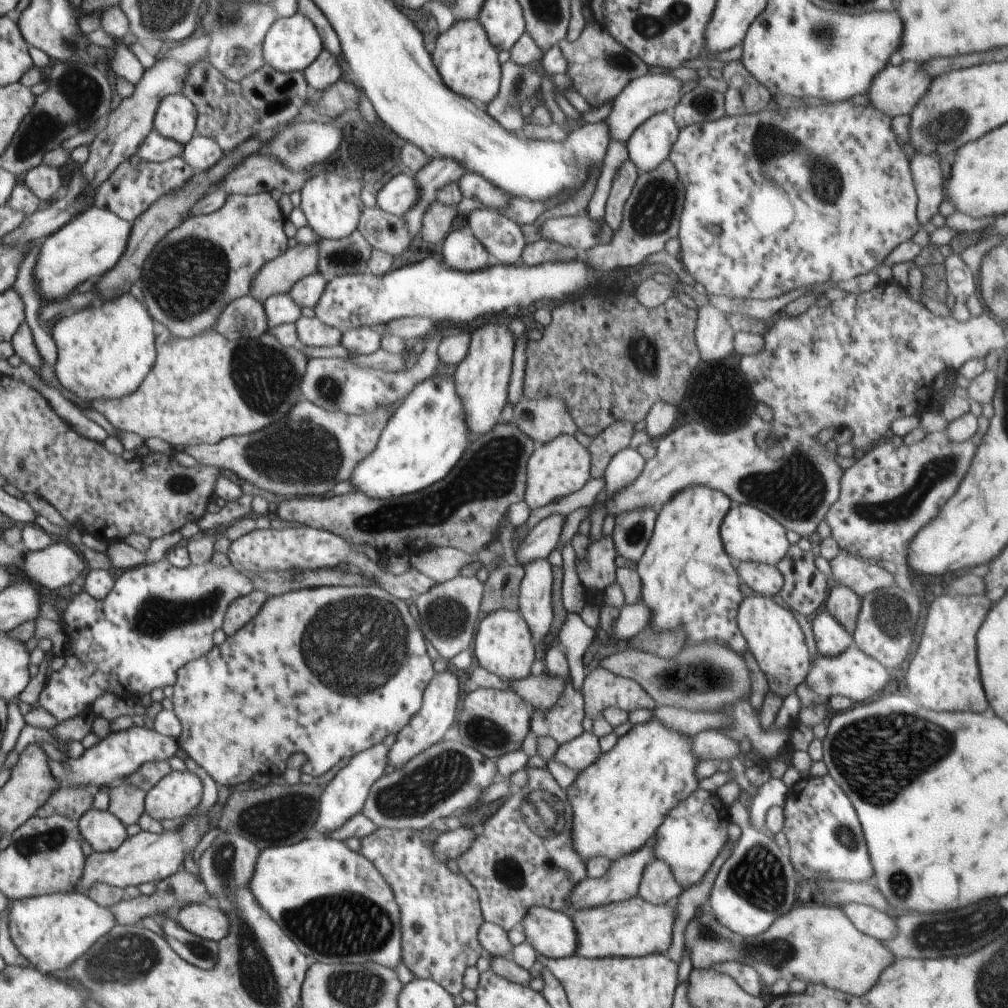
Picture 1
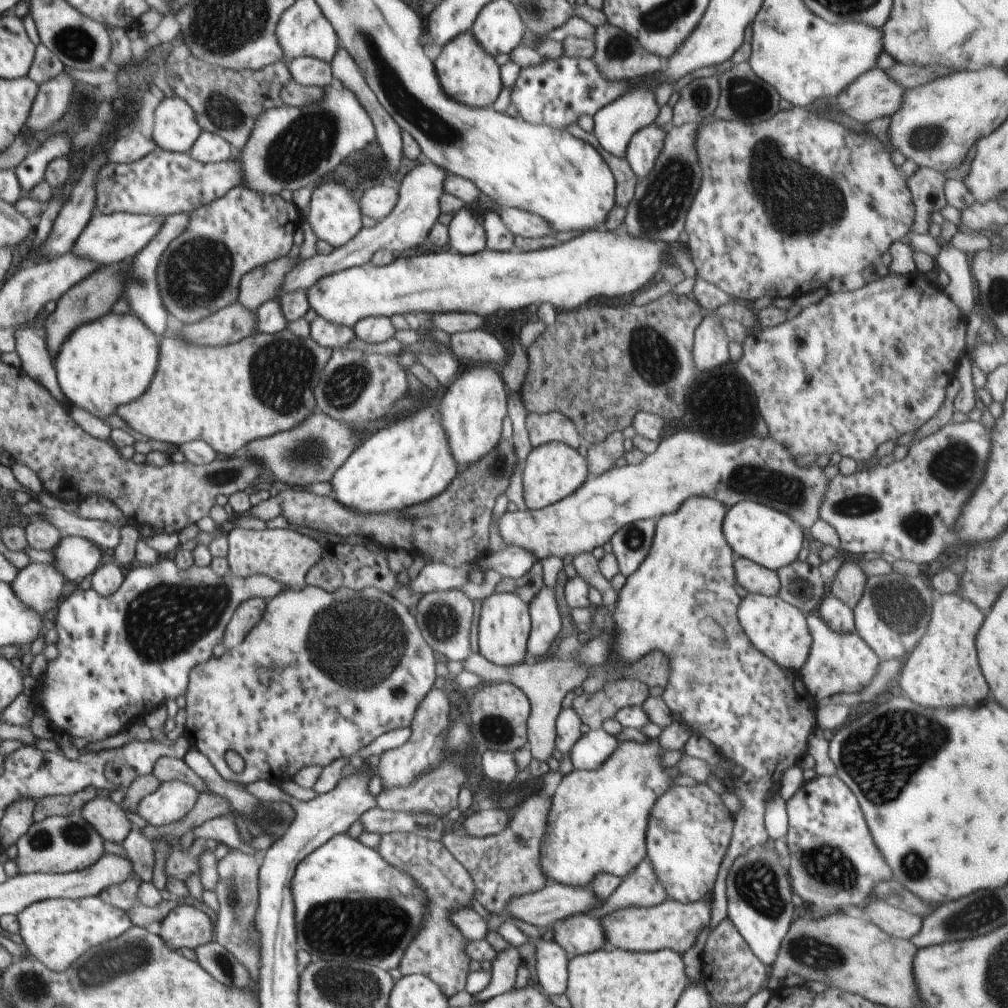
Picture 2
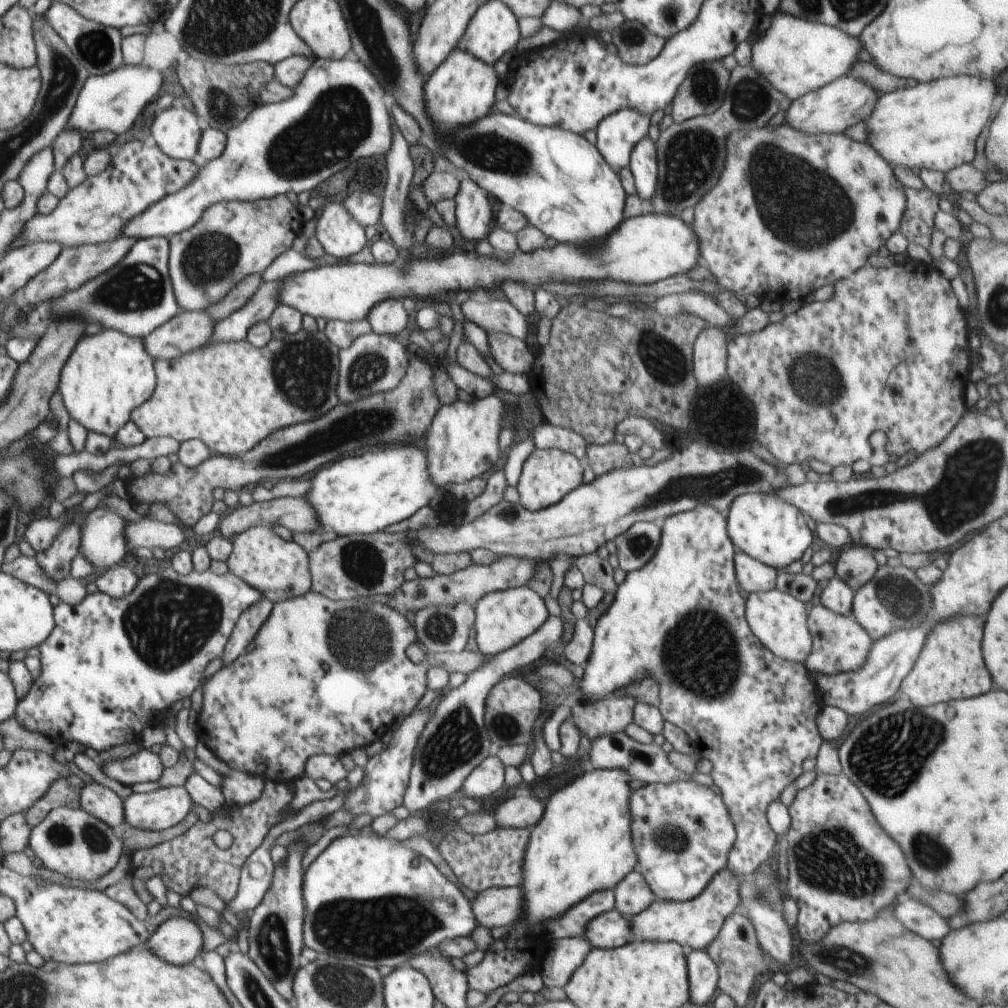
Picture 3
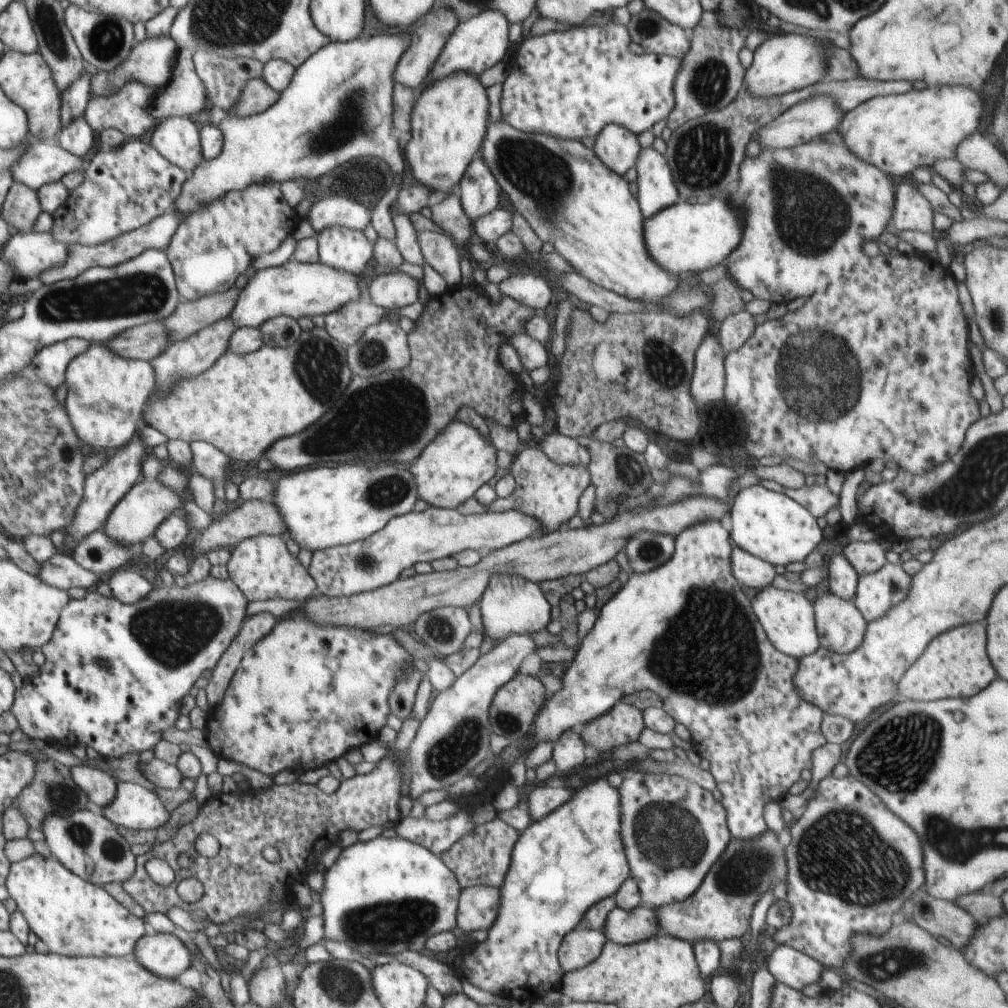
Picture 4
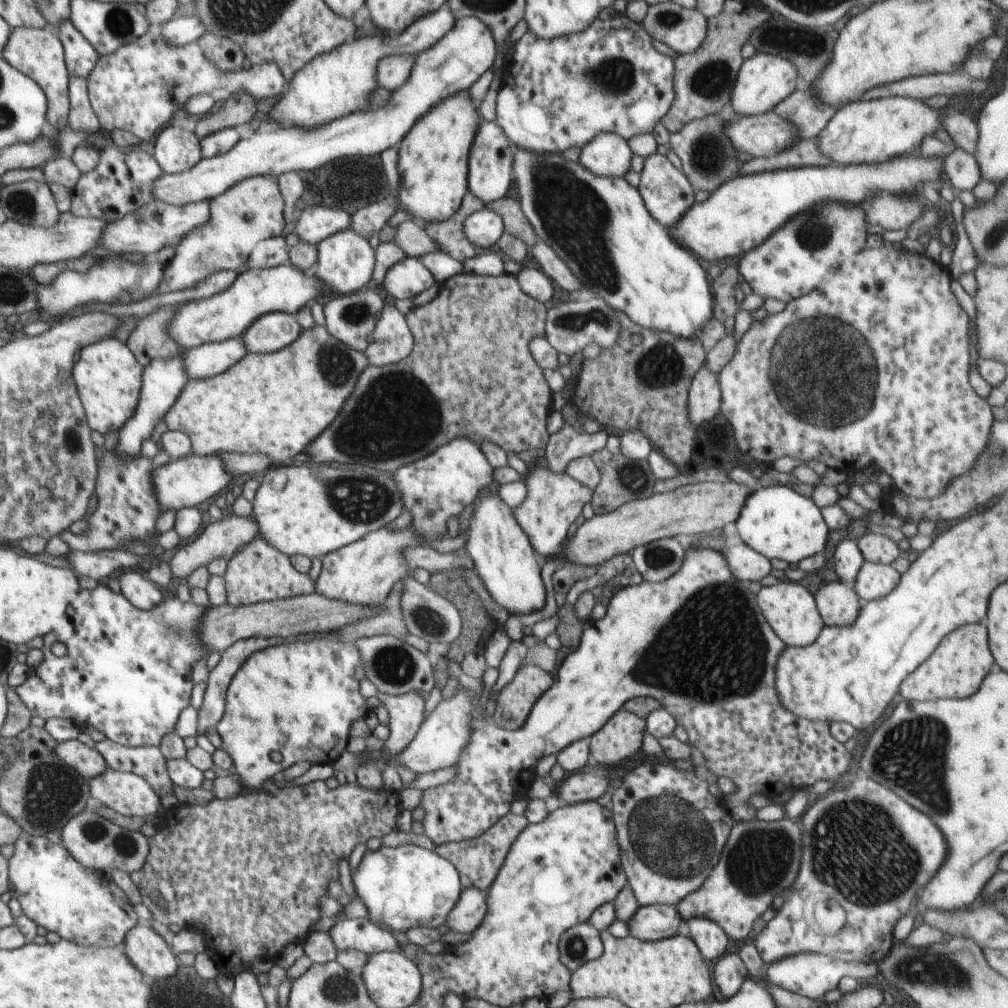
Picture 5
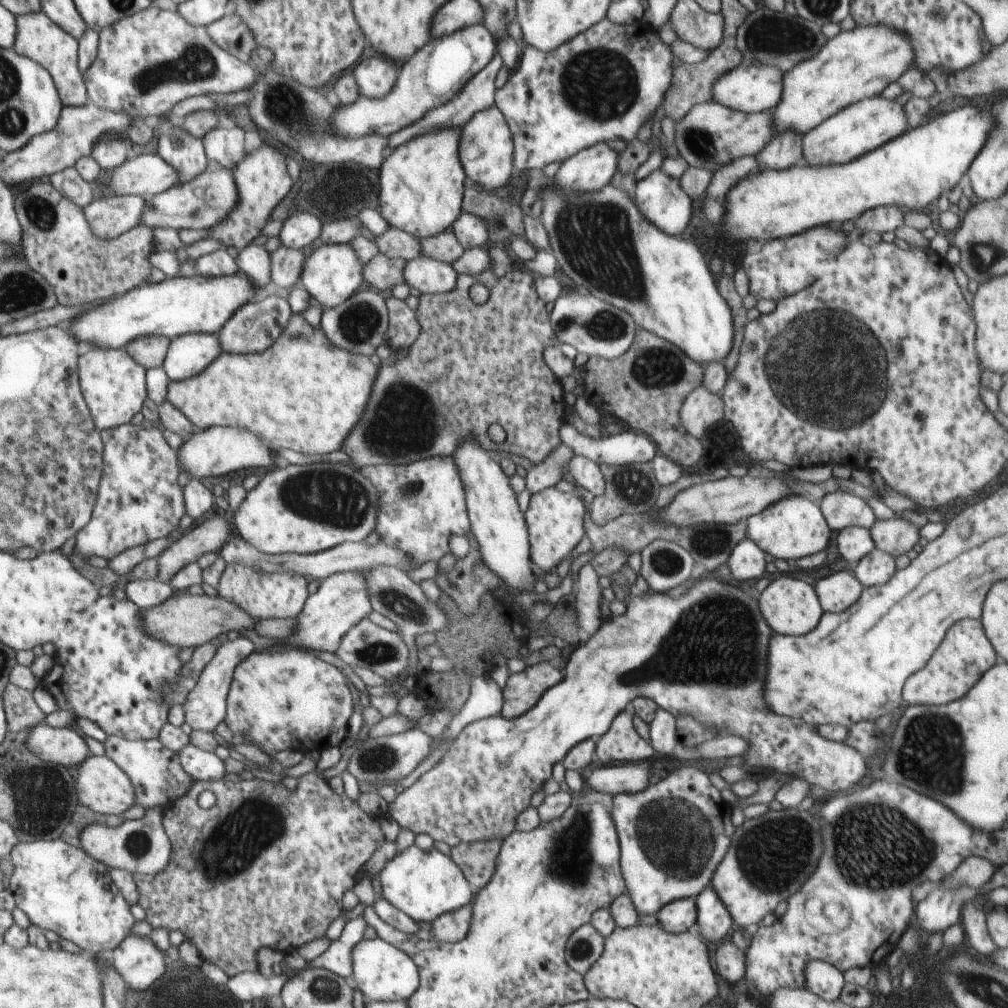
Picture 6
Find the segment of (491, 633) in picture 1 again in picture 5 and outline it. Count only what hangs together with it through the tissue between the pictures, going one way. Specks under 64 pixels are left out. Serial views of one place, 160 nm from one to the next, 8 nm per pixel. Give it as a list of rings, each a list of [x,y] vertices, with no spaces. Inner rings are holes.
[[[483,489],[475,499],[476,508],[472,515],[470,536],[465,546],[467,553],[471,556],[471,567],[476,567],[476,572],[482,579],[492,600],[496,604],[500,604],[510,615],[540,612],[546,606],[546,589],[540,573],[541,558],[536,554],[522,527],[516,522],[513,510],[499,497],[499,493],[496,496],[492,496],[490,493],[480,496],[483,491],[485,490]]]

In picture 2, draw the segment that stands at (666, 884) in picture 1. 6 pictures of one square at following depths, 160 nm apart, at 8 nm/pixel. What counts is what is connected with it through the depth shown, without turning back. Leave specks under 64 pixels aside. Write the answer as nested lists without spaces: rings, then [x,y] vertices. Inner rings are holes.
[[[646,858],[623,879],[602,906],[583,914],[599,919],[622,907],[653,907],[667,899],[666,889],[658,880],[652,863]]]

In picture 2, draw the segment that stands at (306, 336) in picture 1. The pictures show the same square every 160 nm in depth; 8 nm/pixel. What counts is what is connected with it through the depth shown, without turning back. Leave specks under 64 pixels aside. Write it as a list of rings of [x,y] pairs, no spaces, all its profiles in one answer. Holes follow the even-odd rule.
[[[317,316],[309,322],[310,338],[323,347],[338,349],[354,339],[353,328],[339,325]]]

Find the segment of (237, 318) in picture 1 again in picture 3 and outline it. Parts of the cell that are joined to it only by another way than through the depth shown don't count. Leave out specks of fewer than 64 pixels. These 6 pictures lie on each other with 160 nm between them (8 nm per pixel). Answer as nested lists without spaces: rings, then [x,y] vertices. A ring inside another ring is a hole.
[[[182,311],[145,336],[150,356],[173,359],[211,342],[217,320],[208,311]]]

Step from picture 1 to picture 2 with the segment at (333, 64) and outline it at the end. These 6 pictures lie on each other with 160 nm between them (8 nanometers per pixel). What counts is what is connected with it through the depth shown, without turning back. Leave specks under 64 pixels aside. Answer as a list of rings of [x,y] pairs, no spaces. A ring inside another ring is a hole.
[[[314,57],[292,59],[288,61],[288,68],[293,80],[305,87],[325,88],[332,82],[331,64]]]

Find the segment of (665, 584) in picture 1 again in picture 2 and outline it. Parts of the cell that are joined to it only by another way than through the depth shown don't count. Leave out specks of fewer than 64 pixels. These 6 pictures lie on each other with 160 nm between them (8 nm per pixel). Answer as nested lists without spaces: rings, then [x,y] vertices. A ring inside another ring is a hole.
[[[699,496],[687,498],[673,513],[662,515],[660,518],[655,520],[655,535],[646,558],[642,561],[642,564],[638,567],[638,570],[626,577],[626,583],[618,594],[618,600],[616,601],[616,606],[613,611],[613,622],[616,624],[617,632],[614,636],[614,645],[611,650],[611,656],[615,659],[624,659],[628,662],[637,661],[642,658],[645,654],[650,651],[658,650],[662,651],[668,658],[670,658],[671,669],[669,674],[669,680],[666,682],[666,688],[664,692],[664,699],[666,706],[669,706],[671,714],[674,719],[681,720],[685,722],[692,728],[692,732],[697,736],[704,736],[716,746],[718,752],[722,756],[722,759],[734,760],[736,766],[742,766],[744,773],[735,782],[735,794],[740,798],[742,803],[742,810],[740,813],[734,814],[735,823],[733,826],[733,835],[731,838],[731,843],[729,844],[727,853],[725,854],[720,870],[717,874],[717,879],[715,880],[715,887],[713,888],[713,903],[711,904],[711,913],[709,925],[704,927],[697,936],[695,943],[692,948],[689,948],[684,954],[682,954],[683,961],[685,964],[685,973],[687,980],[690,983],[700,983],[701,982],[701,952],[704,950],[707,938],[711,933],[713,928],[716,928],[720,922],[727,918],[727,898],[726,898],[726,877],[729,873],[729,868],[734,862],[735,858],[738,858],[741,854],[744,854],[747,850],[758,845],[768,845],[771,844],[769,840],[768,833],[765,829],[765,806],[766,801],[770,796],[778,791],[783,774],[785,770],[788,770],[791,766],[794,766],[800,762],[800,760],[808,753],[807,752],[807,742],[810,734],[816,727],[815,718],[815,706],[814,698],[807,691],[798,673],[786,669],[784,667],[778,666],[774,661],[771,661],[767,656],[764,656],[753,644],[752,641],[746,636],[744,629],[741,627],[739,618],[737,617],[737,612],[741,603],[740,596],[736,592],[736,575],[734,568],[734,561],[736,556],[733,550],[730,548],[728,542],[726,542],[723,533],[723,520],[725,519],[725,514],[727,513],[727,507],[724,506],[718,499]]]

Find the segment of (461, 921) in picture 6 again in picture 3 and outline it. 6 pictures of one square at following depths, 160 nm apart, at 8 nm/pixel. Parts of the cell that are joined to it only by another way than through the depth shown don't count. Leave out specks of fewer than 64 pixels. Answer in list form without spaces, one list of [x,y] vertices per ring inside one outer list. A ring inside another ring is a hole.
[[[502,887],[488,889],[478,893],[474,901],[470,901],[478,926],[486,928],[500,928],[500,926],[514,925],[525,913],[525,896],[522,887]]]

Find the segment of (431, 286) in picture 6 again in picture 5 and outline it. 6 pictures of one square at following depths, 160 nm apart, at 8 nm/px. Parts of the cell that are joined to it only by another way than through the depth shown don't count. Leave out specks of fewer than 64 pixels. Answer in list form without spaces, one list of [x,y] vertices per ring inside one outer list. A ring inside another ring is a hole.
[[[407,256],[388,269],[379,290],[393,302],[412,299],[435,283],[431,272],[418,259]]]

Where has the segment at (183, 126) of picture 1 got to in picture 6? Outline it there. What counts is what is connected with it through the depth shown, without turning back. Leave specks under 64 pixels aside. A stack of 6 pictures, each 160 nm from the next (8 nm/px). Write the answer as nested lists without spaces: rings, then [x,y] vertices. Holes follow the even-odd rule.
[[[168,122],[160,134],[157,154],[179,172],[179,186],[206,170],[208,160],[203,141],[188,134],[180,122]]]

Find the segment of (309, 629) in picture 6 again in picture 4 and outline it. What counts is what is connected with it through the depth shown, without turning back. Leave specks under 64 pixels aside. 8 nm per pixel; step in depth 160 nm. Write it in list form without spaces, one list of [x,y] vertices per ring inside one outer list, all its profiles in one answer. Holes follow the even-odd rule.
[[[430,507],[422,512],[412,510],[401,517],[395,516],[382,530],[356,542],[316,549],[307,571],[316,581],[318,591],[340,597],[389,585],[404,570],[418,563],[454,557],[466,549],[486,554],[540,534],[541,522],[519,510],[462,515],[456,509]]]

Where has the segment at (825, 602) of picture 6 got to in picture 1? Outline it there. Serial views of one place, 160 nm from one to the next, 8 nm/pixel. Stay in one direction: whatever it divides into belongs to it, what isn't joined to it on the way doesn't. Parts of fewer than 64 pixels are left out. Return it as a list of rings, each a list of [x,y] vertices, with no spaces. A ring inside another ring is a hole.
[[[851,645],[842,654],[836,656],[820,656],[812,661],[808,675],[806,676],[806,683],[812,691],[814,691],[820,699],[827,701],[830,697],[841,695],[845,698],[850,698],[853,703],[866,702],[870,698],[874,698],[876,694],[880,694],[885,690],[886,684],[890,682],[890,674],[888,670],[878,662],[860,651],[858,646]]]

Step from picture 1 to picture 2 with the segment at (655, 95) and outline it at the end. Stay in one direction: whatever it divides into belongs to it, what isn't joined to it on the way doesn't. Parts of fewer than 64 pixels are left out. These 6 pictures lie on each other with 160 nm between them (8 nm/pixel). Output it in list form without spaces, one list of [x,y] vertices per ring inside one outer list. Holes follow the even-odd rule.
[[[648,87],[632,89],[596,112],[593,116],[593,132],[595,133],[600,146],[602,146],[606,152],[609,152],[614,156],[624,157],[628,143],[632,136],[634,136],[634,133],[638,132],[641,128],[654,123],[654,120],[656,120],[656,117],[659,114],[659,110],[652,89],[649,89]]]

